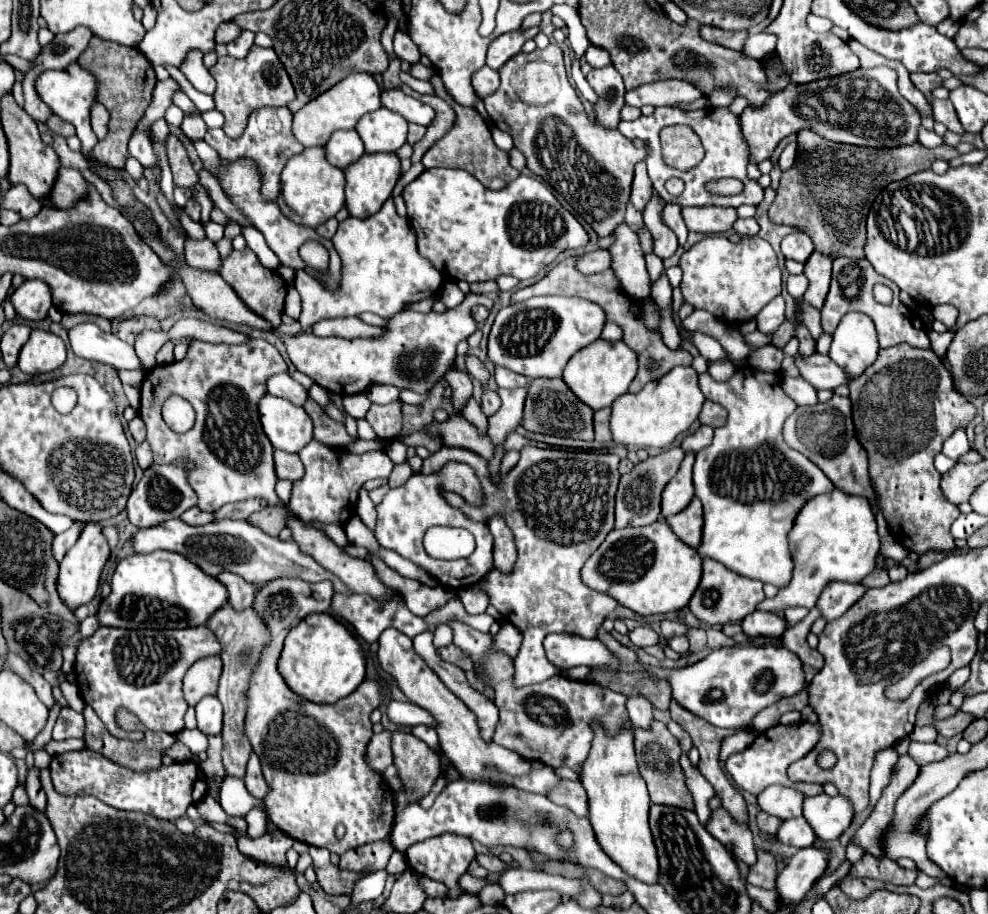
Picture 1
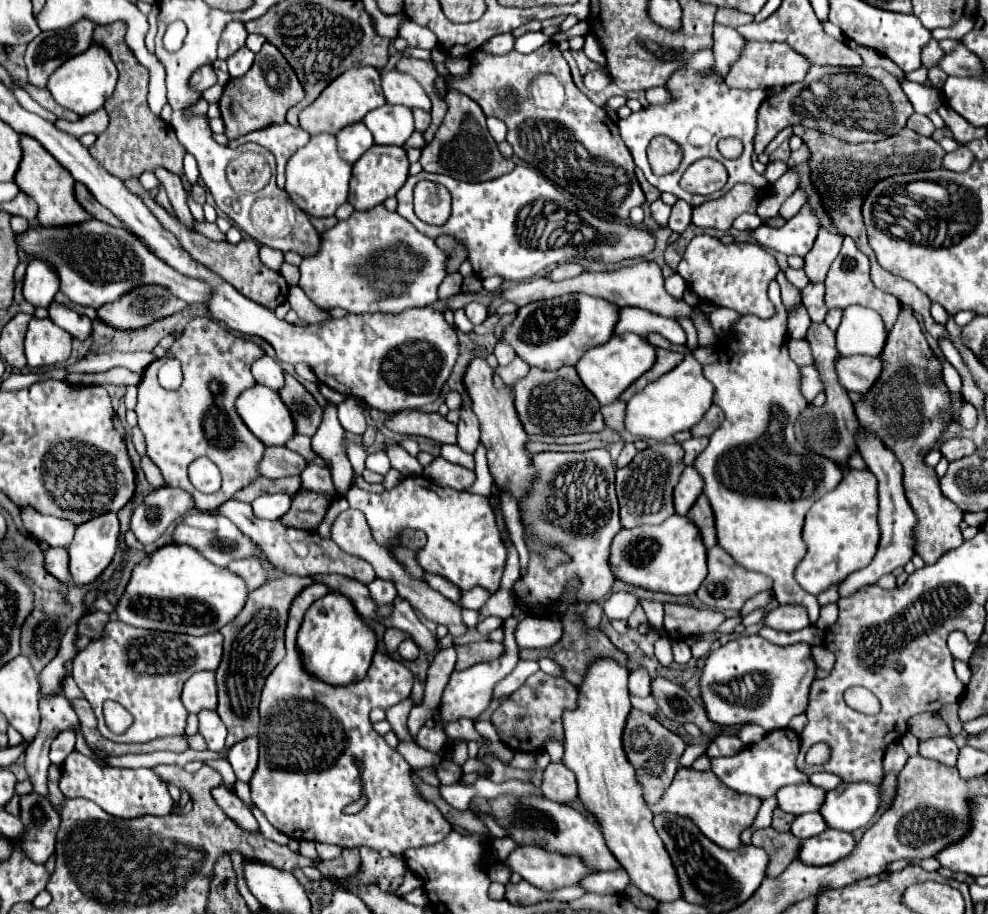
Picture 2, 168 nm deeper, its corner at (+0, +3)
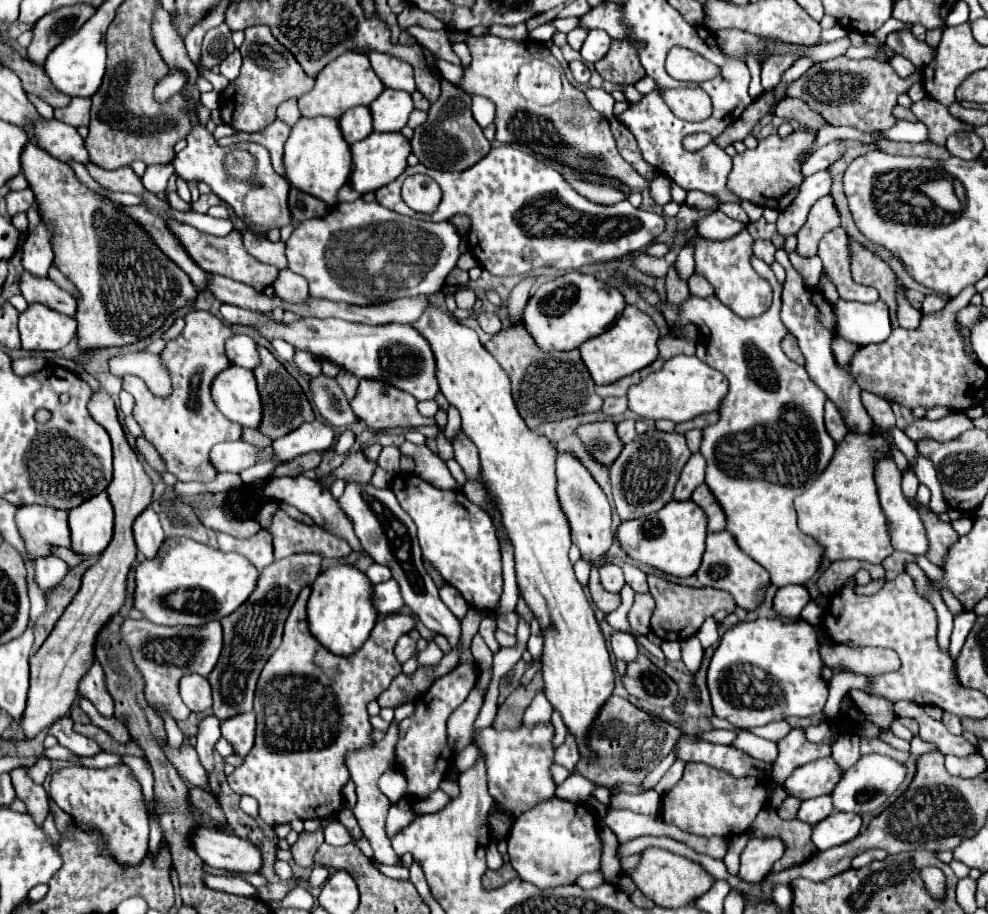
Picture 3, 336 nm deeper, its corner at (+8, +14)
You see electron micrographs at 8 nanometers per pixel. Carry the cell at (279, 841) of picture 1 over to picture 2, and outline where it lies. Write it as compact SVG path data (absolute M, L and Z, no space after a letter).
M219 785L219 787L213 787L211 791L213 799L217 801L217 805L225 811L225 815L233 821L237 821L237 825L241 825L241 829L245 829L247 833L259 833L259 825L253 817L253 813L243 805L243 801L231 793L225 785Z

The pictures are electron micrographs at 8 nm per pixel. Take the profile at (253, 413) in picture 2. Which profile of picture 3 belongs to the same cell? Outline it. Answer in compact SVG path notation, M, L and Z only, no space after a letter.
M229 366L213 378L211 398L231 422L257 428L261 422L261 398L251 370Z

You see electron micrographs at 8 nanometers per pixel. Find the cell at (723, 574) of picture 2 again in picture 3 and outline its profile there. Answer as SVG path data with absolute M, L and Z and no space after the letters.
M727 530L717 532L717 534L707 534L707 548L703 554L703 564L695 574L701 582L701 586L711 586L711 588L719 588L719 590L727 590L737 606L741 606L745 612L753 612L763 604L763 598L759 598L759 590L763 586L769 586L769 572L759 566L751 556L747 556L735 542L733 534L729 534Z

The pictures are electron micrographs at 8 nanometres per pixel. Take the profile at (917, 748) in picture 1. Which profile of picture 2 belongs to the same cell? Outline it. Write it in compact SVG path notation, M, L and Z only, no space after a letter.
M937 737L937 739L925 739L919 743L919 755L927 759L941 761L945 765L957 763L959 747L953 743L951 737Z

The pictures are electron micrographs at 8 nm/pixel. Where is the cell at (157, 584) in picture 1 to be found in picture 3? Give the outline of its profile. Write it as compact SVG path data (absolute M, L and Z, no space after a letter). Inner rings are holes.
M181 540L159 558L159 564L157 558L141 562L135 576L135 608L141 610L147 620L167 626L203 626L205 622L221 620L237 610L255 590L259 570L241 554L221 552L193 540ZM177 590L193 590L195 596L177 596L169 606L169 596Z

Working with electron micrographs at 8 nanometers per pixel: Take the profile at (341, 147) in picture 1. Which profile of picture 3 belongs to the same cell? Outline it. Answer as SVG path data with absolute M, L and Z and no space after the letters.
M357 106L349 112L345 112L339 118L339 128L343 132L343 138L349 144L355 144L359 140L363 140L365 136L369 136L373 132L373 120L371 120L371 110L369 106Z

